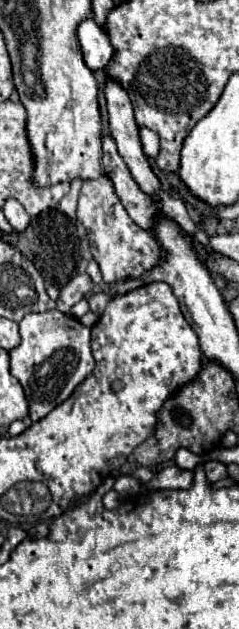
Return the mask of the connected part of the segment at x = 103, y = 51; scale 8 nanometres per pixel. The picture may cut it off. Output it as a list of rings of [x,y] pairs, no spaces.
[[[85,19],[79,23],[79,43],[83,51],[83,59],[89,69],[103,69],[113,57],[113,47],[109,35],[103,27],[99,27],[93,19]]]

